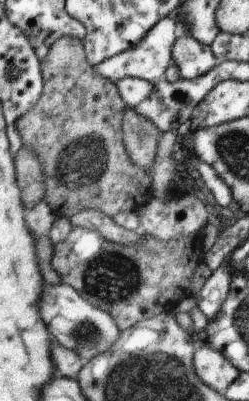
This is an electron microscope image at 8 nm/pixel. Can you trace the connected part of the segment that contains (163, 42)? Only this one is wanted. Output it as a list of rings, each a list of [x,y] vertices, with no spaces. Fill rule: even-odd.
[[[163,17],[143,36],[143,39],[134,48],[127,49],[126,52],[118,53],[117,56],[111,56],[110,59],[103,60],[95,65],[95,73],[98,73],[99,77],[104,77],[107,81],[111,81],[111,83],[126,77],[145,79],[151,84],[160,80],[163,78],[163,73],[165,73],[169,64],[172,63],[171,45],[176,39],[175,22],[176,20],[172,17]]]

